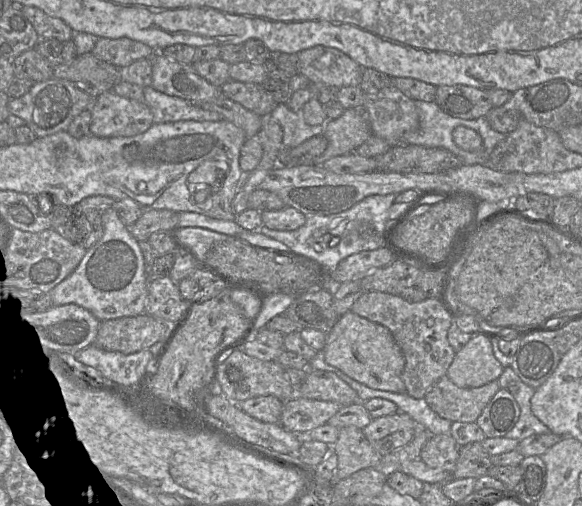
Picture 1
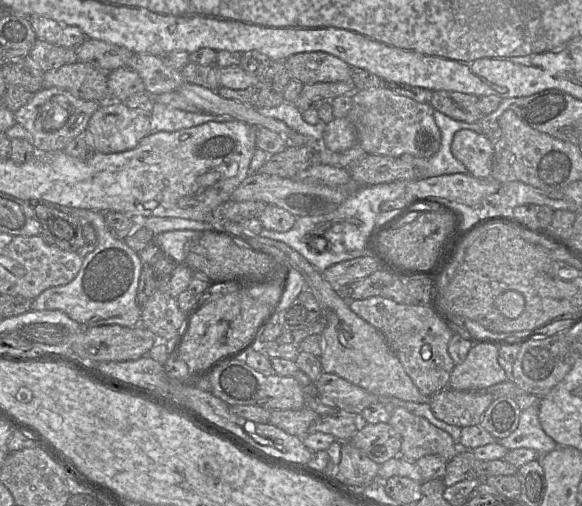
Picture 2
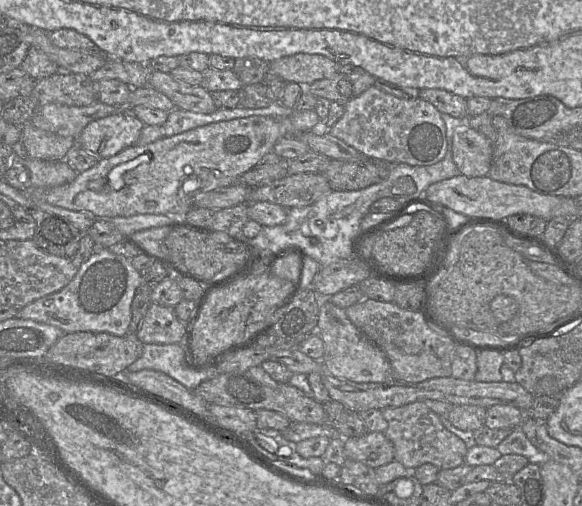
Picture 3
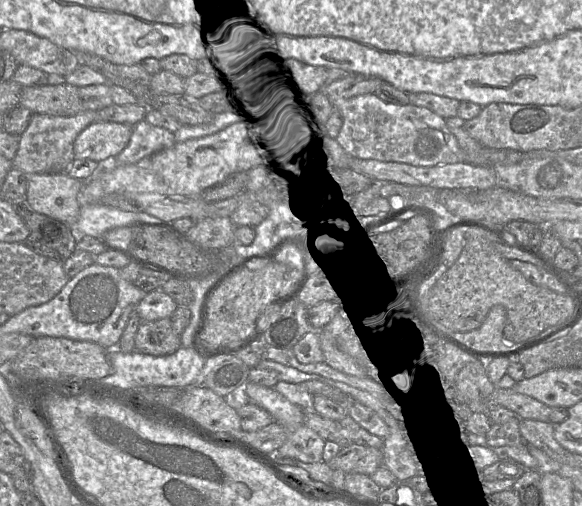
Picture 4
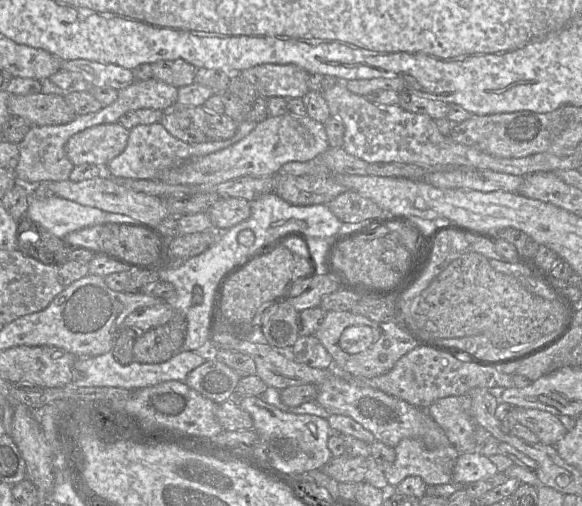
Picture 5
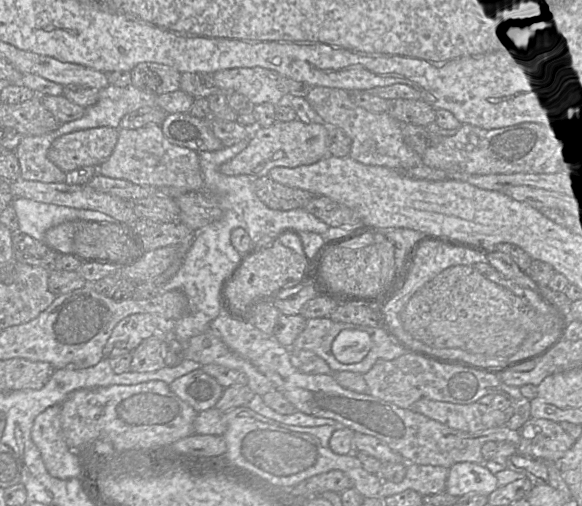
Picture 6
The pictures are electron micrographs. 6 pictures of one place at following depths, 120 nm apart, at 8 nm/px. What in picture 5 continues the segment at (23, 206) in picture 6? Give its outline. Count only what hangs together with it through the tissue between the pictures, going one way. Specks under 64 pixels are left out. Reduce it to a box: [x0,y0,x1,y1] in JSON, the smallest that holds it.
[28,189,137,239]

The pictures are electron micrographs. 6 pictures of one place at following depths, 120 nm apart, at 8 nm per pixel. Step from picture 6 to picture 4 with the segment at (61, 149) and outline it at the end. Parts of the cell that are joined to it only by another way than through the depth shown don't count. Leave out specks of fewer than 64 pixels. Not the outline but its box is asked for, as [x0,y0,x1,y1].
[73,121,133,173]

